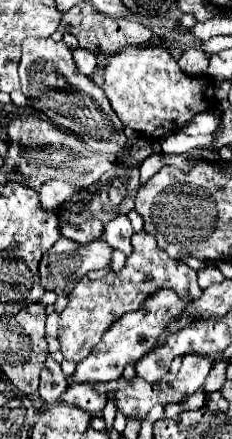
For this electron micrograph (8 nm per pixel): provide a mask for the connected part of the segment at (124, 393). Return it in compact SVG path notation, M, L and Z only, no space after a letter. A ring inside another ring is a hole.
M187 354L183 358L181 370L177 374L167 372L159 382L143 382L143 378L135 376L131 382L127 382L125 378L117 378L111 382L97 382L95 390L99 394L107 394L109 402L115 402L115 408L125 416L125 418L139 418L143 420L147 416L147 412L155 406L155 404L171 404L171 402L181 402L185 400L189 394L193 394L195 390L199 390L207 378L207 374L213 368L213 360L205 358L205 356L195 356L195 354Z

